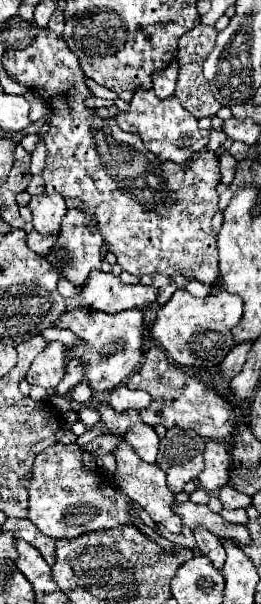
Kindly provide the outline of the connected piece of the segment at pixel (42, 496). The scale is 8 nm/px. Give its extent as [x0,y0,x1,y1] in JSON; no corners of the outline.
[27,444,135,540]

